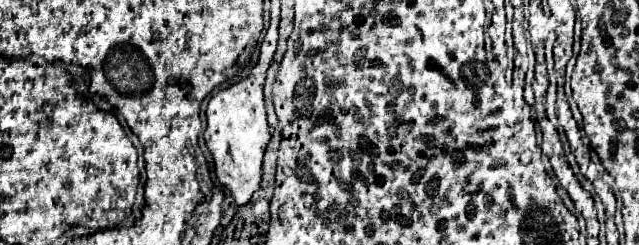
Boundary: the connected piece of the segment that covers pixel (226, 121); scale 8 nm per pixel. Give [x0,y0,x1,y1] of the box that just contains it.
[204,23,278,205]

